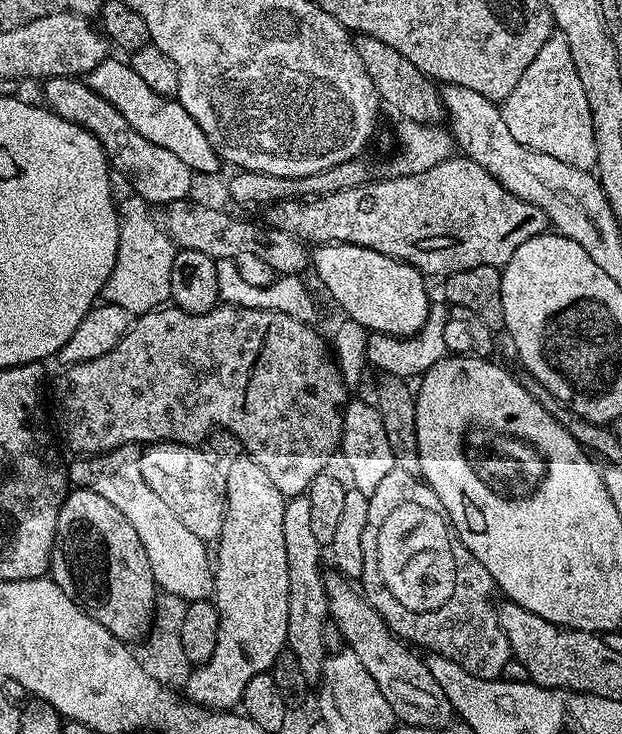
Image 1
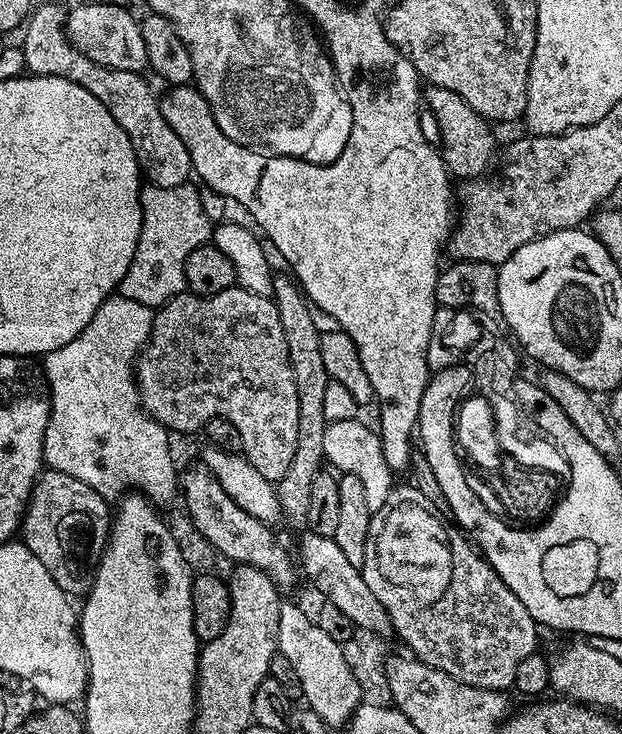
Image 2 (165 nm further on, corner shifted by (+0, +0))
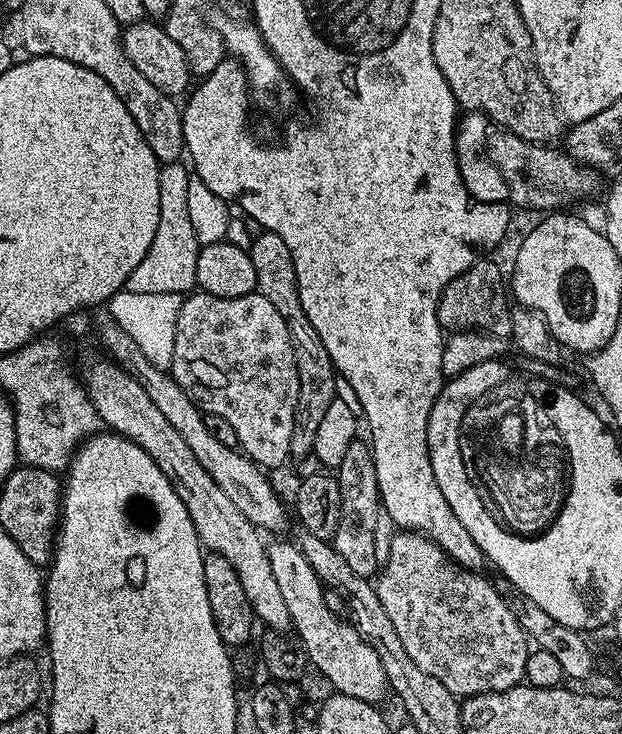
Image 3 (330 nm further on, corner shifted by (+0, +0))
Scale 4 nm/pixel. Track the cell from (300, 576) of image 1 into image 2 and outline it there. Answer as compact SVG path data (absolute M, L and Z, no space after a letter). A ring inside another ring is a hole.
M273 275L271 297L276 301L278 318L282 318L282 330L286 334L290 366L294 370L294 386L298 390L298 447L294 450L290 470L286 470L281 480L275 481L276 493L283 519L289 520L294 527L303 529L307 525L310 514L310 485L314 483L314 478L326 464L323 442L329 422L326 413L322 411L322 406L329 378L326 365L322 363L320 345L322 328L321 325L316 325L316 320L312 317L313 309L310 307L310 301L300 285L291 275Z

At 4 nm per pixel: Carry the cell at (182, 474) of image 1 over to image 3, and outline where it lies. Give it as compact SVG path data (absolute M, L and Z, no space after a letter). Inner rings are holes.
M295 543L271 545L268 548L268 557L270 558L270 566L274 566L274 578L278 581L278 590L282 590L282 598L286 598L286 606L290 610L290 618L292 619L292 628L294 632L297 632L295 635L304 649L304 655L308 657L309 665L313 669L317 668L333 684L333 689L336 692L346 694L350 698L358 698L367 704L379 705L380 699L386 694L389 695L390 689L386 670L382 670L382 662L378 662L378 654L374 654L372 647L361 638L358 630L352 627L347 619L341 618L339 620L332 613L332 608L328 605L327 598L324 597L325 585L320 583L318 574L314 574L310 562L306 562L299 547Z

